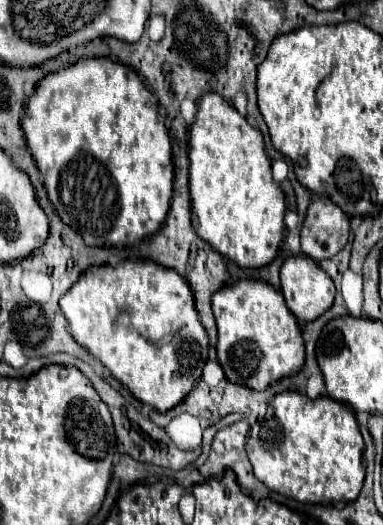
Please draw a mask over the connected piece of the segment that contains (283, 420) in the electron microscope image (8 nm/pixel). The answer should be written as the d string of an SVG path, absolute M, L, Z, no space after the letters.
M300 391L278 393L270 401L270 419L262 427L252 427L246 437L246 453L252 463L254 475L268 489L288 495L304 503L324 503L324 501L354 501L362 489L364 481L364 439L358 429L356 415L350 407L334 403L334 399L320 395L318 399L308 399Z

